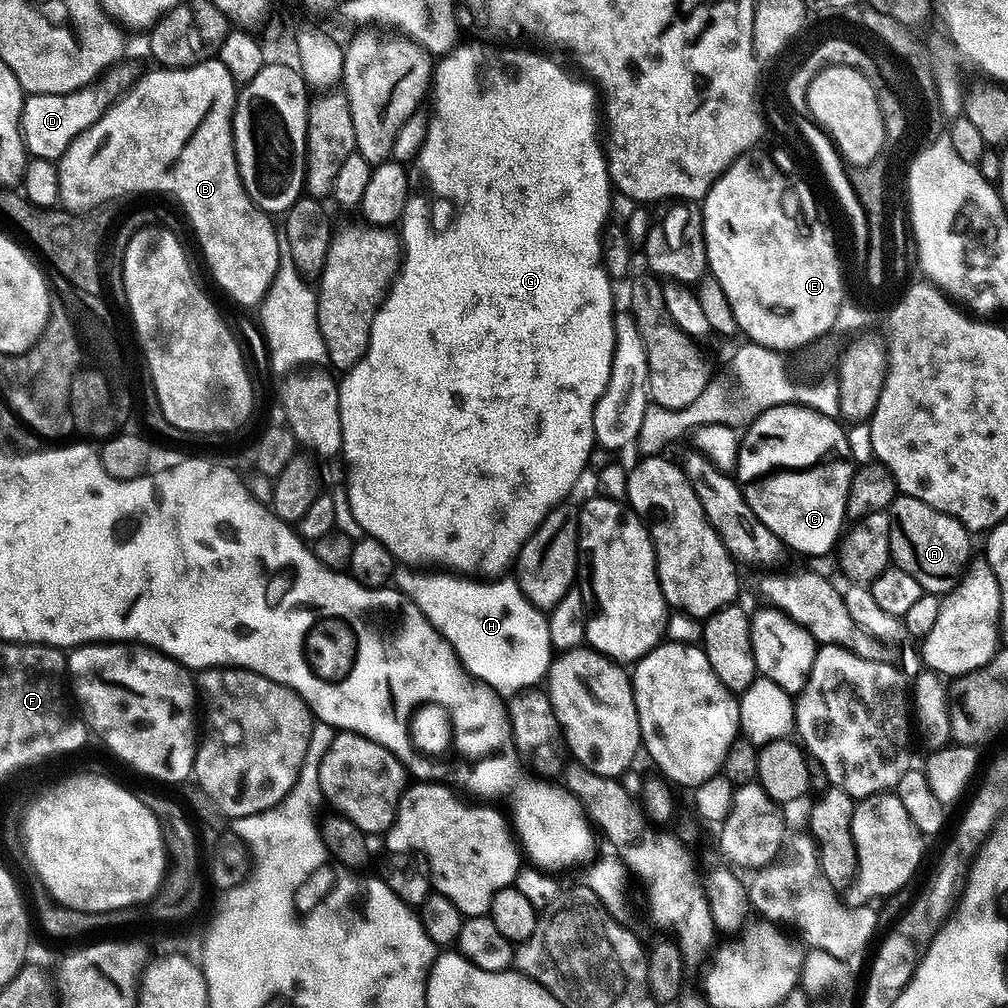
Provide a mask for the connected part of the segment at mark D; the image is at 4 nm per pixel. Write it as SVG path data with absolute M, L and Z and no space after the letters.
M129 62L113 65L99 80L67 94L38 94L28 96L22 106L20 133L29 157L37 160L59 161L60 155L68 149L70 142L82 130L86 130L111 106L119 100L137 79L138 71Z

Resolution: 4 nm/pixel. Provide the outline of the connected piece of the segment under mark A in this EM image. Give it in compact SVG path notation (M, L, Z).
M903 494L893 500L890 515L891 563L906 570L906 574L914 574L925 593L943 594L956 587L974 556L973 533L964 528L962 522L950 518L950 514L942 514L942 510L934 510L934 506L926 506L926 502Z

